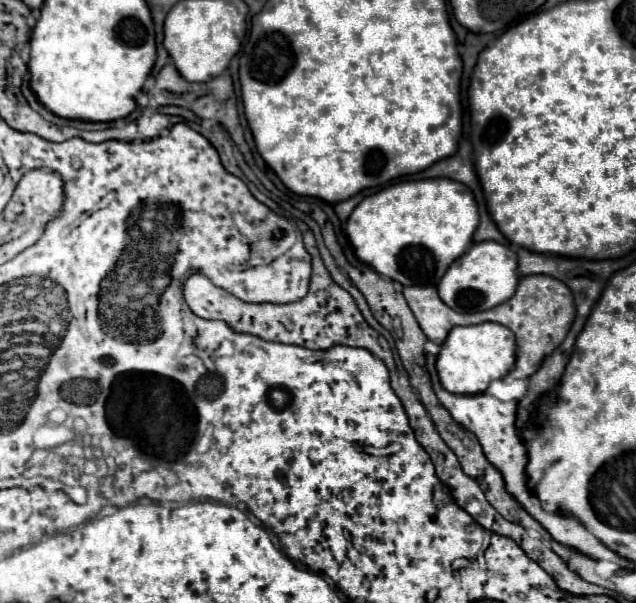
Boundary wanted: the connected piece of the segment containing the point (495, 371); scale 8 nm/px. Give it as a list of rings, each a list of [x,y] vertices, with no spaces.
[[[482,322],[476,326],[456,326],[440,346],[436,370],[440,384],[452,394],[482,394],[490,382],[504,378],[512,366],[516,344],[514,334],[496,322]]]

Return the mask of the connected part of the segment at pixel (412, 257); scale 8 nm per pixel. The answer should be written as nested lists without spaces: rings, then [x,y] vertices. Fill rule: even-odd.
[[[448,178],[396,182],[376,194],[366,196],[354,208],[354,212],[346,222],[346,234],[350,244],[354,246],[356,258],[372,266],[378,274],[394,282],[400,282],[402,286],[438,284],[448,266],[468,250],[476,228],[478,228],[478,208],[470,188]]]

